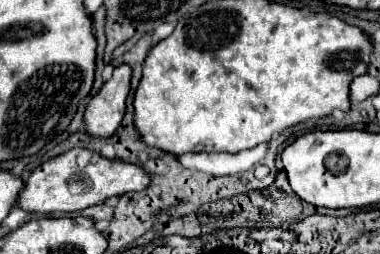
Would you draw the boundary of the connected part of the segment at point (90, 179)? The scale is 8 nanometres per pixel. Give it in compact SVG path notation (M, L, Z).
M73 148L43 162L29 174L23 190L17 196L17 208L33 214L71 214L101 204L111 196L145 190L147 184L147 172L139 170L135 164L123 160L107 160L99 152L87 148Z

